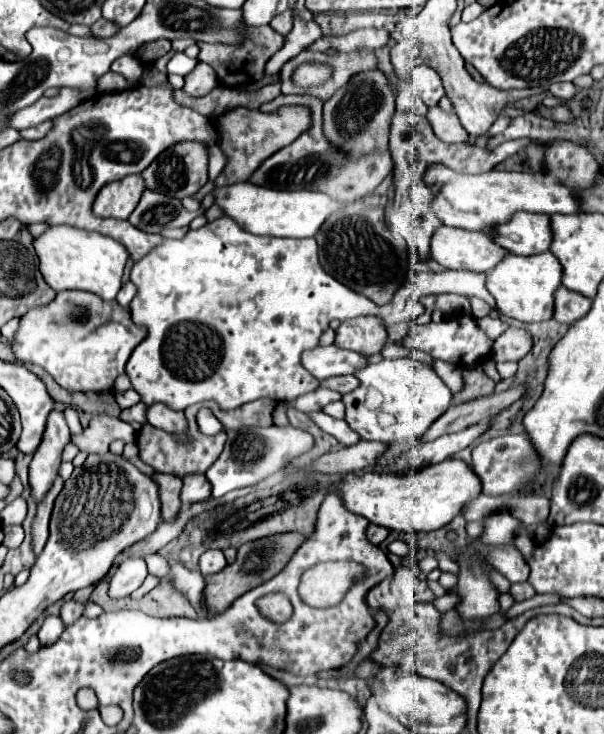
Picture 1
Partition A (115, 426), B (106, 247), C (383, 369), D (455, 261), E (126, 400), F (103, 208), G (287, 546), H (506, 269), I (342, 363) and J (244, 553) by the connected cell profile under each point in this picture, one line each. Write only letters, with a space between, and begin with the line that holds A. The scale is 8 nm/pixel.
A
B
C
D
E
F
G J
H
I

